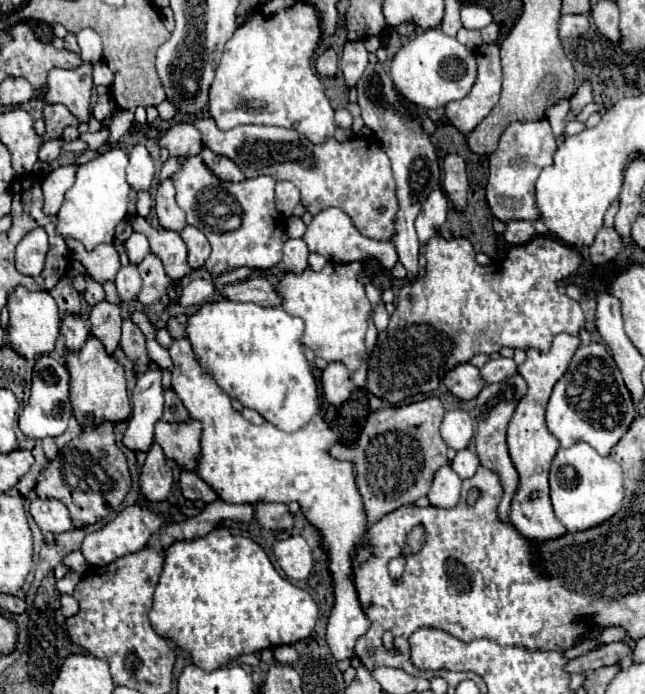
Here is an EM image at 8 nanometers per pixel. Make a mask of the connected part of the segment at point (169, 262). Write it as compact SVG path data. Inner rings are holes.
M135 217L135 221L133 221L135 231L147 235L151 253L155 253L163 261L165 273L171 279L183 279L185 275L191 273L191 267L187 265L187 247L183 239L179 237L179 233L165 231L165 229L153 229L141 217Z

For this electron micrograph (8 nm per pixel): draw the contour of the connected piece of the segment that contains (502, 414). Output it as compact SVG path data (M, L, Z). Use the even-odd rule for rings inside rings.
M515 373L511 375L509 379L501 381L501 383L493 383L493 385L485 385L481 389L481 393L477 395L477 405L475 405L475 419L477 419L477 435L475 435L475 447L477 447L477 455L481 459L481 465L491 469L493 473L499 475L503 487L505 487L505 495L499 503L499 519L507 521L509 517L509 501L513 499L517 487L519 487L519 473L509 457L509 451L507 451L507 443L505 443L505 429L507 429L507 423L519 403L519 399L525 395L527 391L527 383L525 379Z

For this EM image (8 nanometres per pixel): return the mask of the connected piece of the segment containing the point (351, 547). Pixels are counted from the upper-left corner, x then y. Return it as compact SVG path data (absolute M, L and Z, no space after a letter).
M177 339L169 347L169 353L175 365L173 391L183 401L189 417L203 425L201 459L197 467L199 477L209 483L225 503L257 505L271 501L297 501L307 521L319 531L321 547L327 553L335 595L325 639L337 661L351 659L355 655L355 641L371 627L355 589L353 557L357 549L367 549L371 545L365 537L369 533L369 523L361 493L355 483L353 465L349 461L339 461L329 453L329 449L337 443L337 433L323 421L321 415L315 415L295 433L285 433L271 423L257 427L231 407L229 395L199 363L187 339Z

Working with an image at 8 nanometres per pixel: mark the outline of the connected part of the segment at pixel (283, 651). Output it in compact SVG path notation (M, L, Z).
M279 645L279 647L273 649L273 655L283 665L291 665L291 663L299 661L299 655L297 655L297 651L295 651L293 645Z

